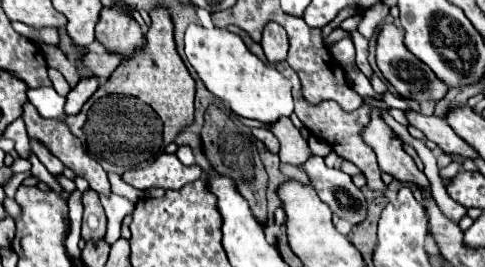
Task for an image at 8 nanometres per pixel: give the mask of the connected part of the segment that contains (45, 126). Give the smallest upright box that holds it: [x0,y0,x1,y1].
[23,103,111,195]

